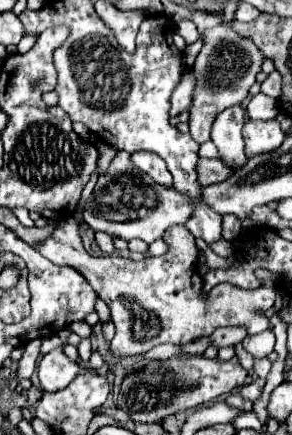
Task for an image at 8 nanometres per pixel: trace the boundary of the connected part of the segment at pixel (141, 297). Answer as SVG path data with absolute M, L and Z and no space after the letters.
M66 219L62 221L54 233L36 249L50 259L56 265L70 265L76 271L80 271L86 281L92 285L92 289L98 293L100 299L106 301L106 305L112 311L112 323L116 325L116 335L110 343L110 351L114 357L126 357L126 355L136 355L136 353L146 353L148 349L160 345L160 343L174 343L174 345L186 345L194 339L200 337L208 337L216 327L244 327L248 329L250 335L254 333L262 333L264 329L269 327L269 319L266 319L264 311L268 311L274 305L276 293L272 289L260 287L254 291L248 289L240 289L236 285L218 285L218 307L208 305L202 297L202 277L196 271L196 243L194 237L186 231L186 227L170 227L170 231L166 231L164 237L170 237L170 251L162 257L154 257L154 259L144 259L144 261L132 261L130 257L118 257L118 255L102 255L102 257L94 257L88 255L86 249L82 247L82 239L78 235L78 225L74 219Z

